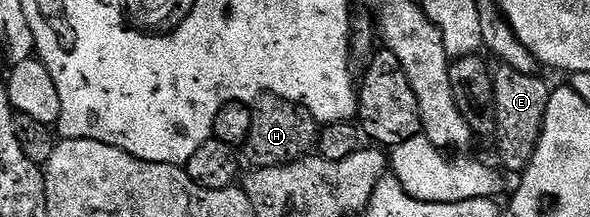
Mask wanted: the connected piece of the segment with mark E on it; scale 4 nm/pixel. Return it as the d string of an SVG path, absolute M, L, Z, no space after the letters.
M503 64L497 67L492 75L494 88L492 108L496 112L494 143L496 142L496 150L500 153L499 165L505 171L508 169L523 172L532 158L532 153L536 151L536 145L540 143L540 133L544 131L544 117L550 86L547 86L542 79L536 78L535 73L518 72Z

